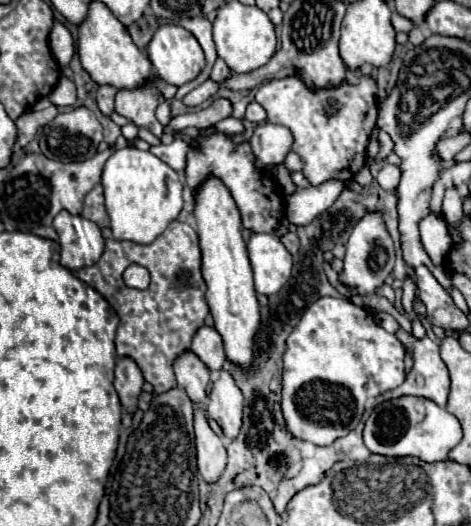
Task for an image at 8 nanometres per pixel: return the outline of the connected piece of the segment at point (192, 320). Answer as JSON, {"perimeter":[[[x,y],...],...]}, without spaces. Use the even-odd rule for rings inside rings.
{"perimeter":[[[172,221],[168,229],[148,245],[108,237],[98,263],[78,269],[76,277],[96,289],[118,313],[120,325],[116,333],[116,353],[136,361],[144,381],[154,387],[154,393],[174,389],[178,385],[174,379],[174,363],[182,351],[190,351],[192,337],[210,313],[206,303],[206,281],[202,279],[198,233],[188,223]],[[130,263],[138,263],[150,271],[152,283],[148,289],[130,289],[124,285],[122,271]]]}

